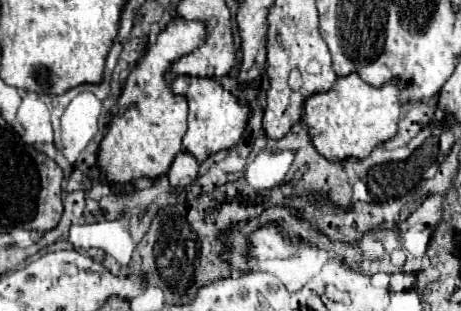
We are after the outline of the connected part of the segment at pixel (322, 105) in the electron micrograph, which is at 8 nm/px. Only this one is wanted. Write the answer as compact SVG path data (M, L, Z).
M351 73L347 77L339 77L329 91L307 97L301 121L307 125L309 139L317 153L327 161L337 163L349 157L365 159L375 145L395 135L403 107L397 95L397 81L389 81L383 87L371 87L359 75Z

